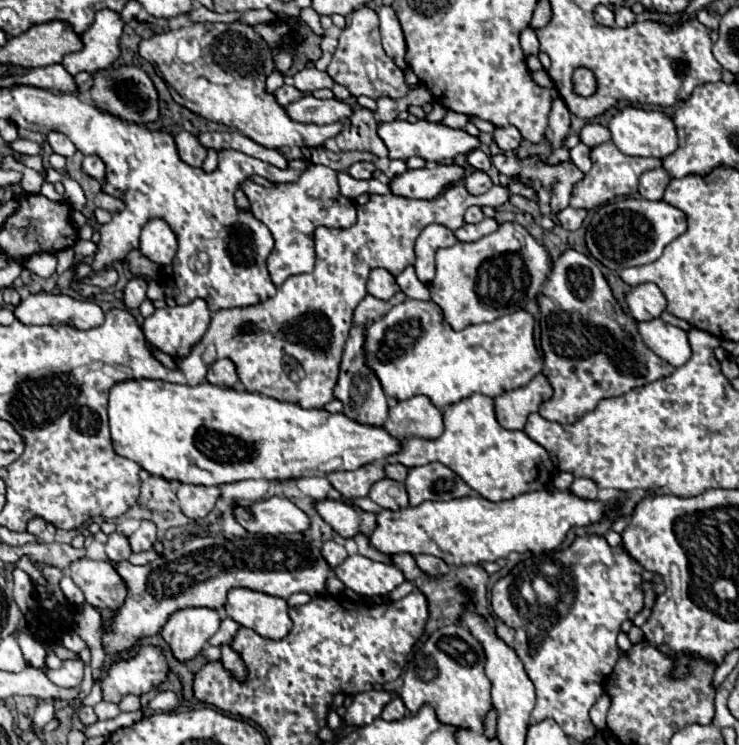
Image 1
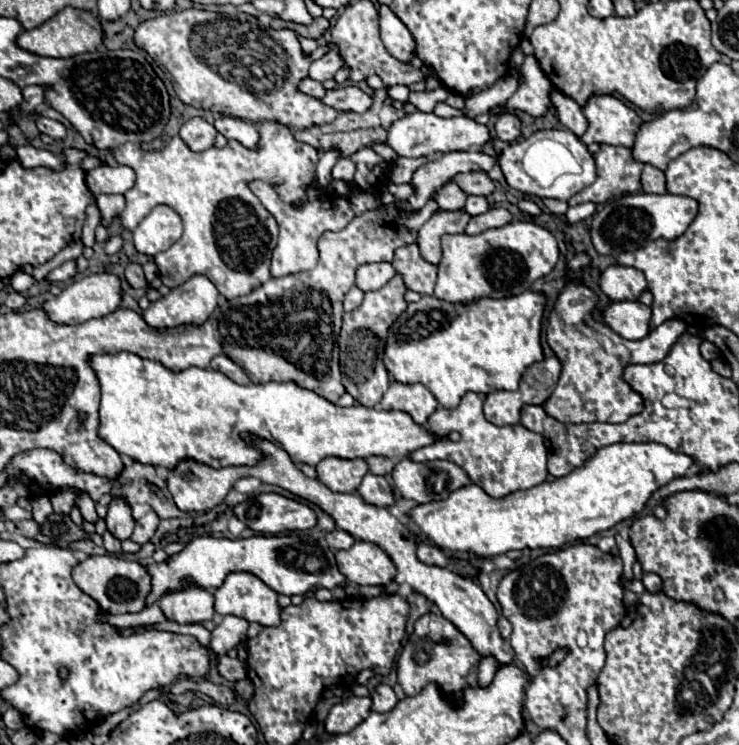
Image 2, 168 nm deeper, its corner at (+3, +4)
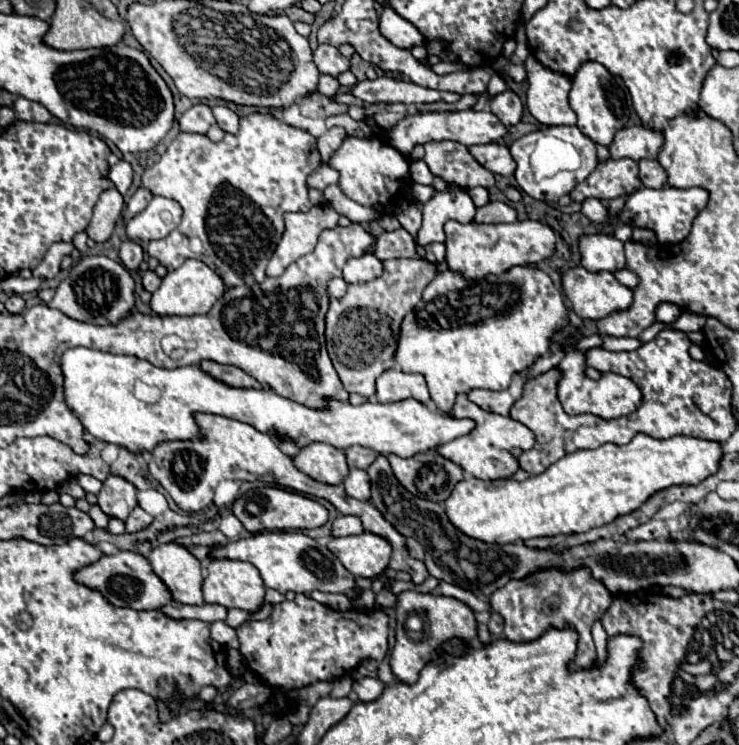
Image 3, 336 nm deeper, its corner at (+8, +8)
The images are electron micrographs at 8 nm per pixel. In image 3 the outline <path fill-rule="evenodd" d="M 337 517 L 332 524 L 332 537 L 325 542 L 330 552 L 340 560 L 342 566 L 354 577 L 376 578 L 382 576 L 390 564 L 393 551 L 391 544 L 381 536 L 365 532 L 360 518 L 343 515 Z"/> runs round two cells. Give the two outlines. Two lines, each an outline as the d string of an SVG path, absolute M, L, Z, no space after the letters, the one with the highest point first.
M338 515L334 520L331 529L331 536L336 538L343 538L363 534L365 531L362 527L362 521L356 516L343 516Z
M371 532L331 537L325 544L354 577L376 578L389 567L392 546L385 538Z

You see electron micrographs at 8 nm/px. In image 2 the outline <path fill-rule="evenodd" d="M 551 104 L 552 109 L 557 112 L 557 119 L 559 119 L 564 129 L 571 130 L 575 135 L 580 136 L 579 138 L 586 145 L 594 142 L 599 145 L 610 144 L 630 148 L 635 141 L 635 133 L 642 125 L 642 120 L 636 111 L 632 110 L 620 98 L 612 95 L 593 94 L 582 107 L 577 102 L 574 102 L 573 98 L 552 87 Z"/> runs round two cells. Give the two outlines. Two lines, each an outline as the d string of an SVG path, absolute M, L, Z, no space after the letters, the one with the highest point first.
M552 87L551 104L552 109L557 112L557 119L559 119L564 129L571 130L577 136L585 134L588 128L587 119L585 119L581 111L582 106L574 102L573 98Z
M593 94L581 108L587 119L588 128L581 141L586 145L594 143L626 146L635 141L635 133L642 125L640 116L620 98L612 95Z

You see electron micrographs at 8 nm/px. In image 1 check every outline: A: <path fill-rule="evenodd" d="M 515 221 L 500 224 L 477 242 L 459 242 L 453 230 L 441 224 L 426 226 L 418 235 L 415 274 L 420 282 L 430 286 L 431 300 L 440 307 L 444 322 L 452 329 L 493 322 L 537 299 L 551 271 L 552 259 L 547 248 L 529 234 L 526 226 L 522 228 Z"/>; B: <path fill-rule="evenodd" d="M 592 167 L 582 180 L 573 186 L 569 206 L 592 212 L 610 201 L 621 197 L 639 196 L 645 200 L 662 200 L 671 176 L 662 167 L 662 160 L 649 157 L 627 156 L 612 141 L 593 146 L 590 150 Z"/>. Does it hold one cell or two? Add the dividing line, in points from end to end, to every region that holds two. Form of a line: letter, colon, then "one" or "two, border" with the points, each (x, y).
A: two, border (458, 242), (456, 241), (452, 245), (442, 247), (435, 253), (434, 277), (430, 285)
B: two, border (661, 167), (647, 169), (639, 176), (638, 195)

